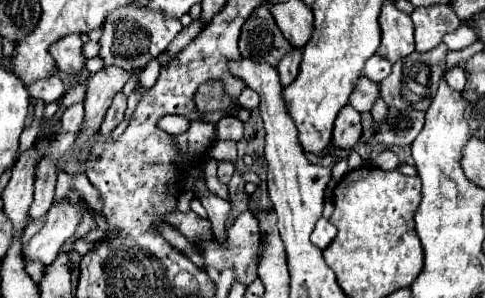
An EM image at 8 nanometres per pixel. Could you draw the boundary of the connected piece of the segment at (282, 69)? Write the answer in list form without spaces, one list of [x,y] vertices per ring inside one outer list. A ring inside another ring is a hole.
[[[294,49],[292,53],[288,53],[288,55],[280,61],[278,73],[280,73],[280,81],[282,81],[284,87],[290,85],[290,83],[296,79],[298,69],[300,69],[300,59],[302,59],[302,51],[300,51],[300,49]]]

